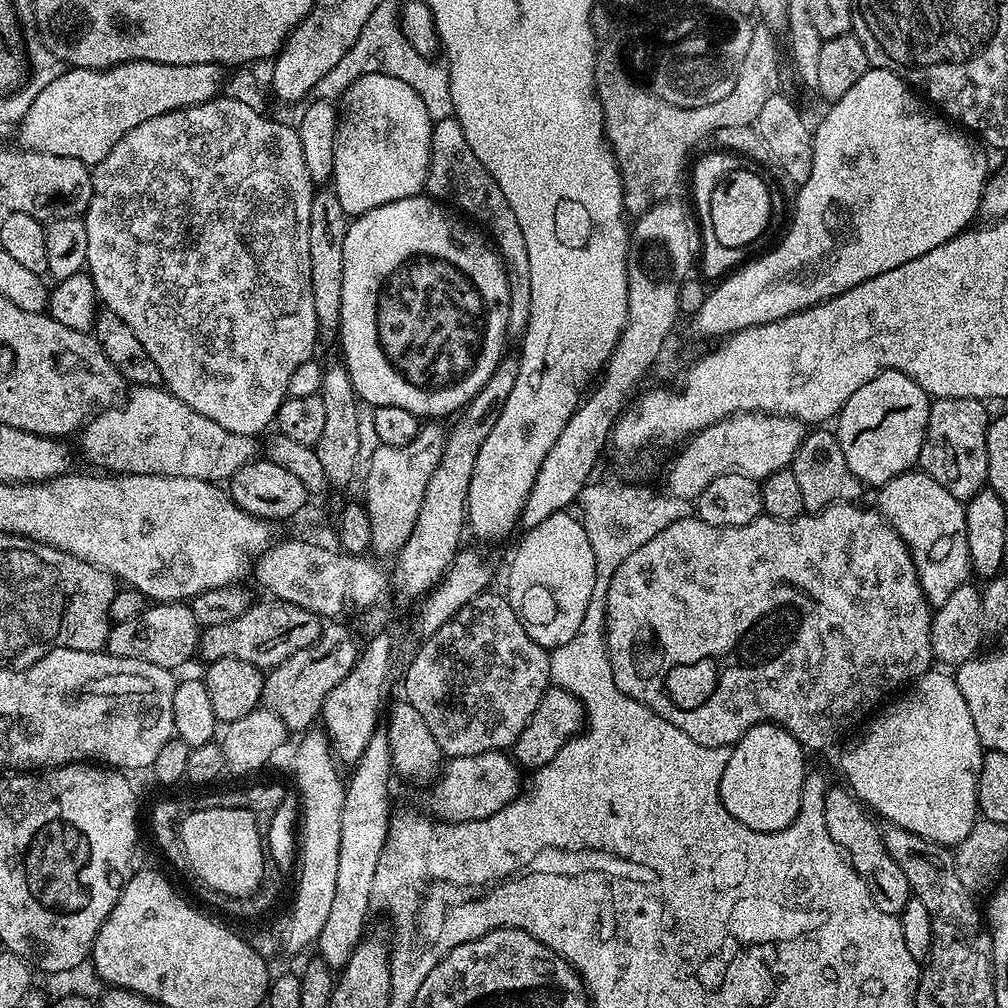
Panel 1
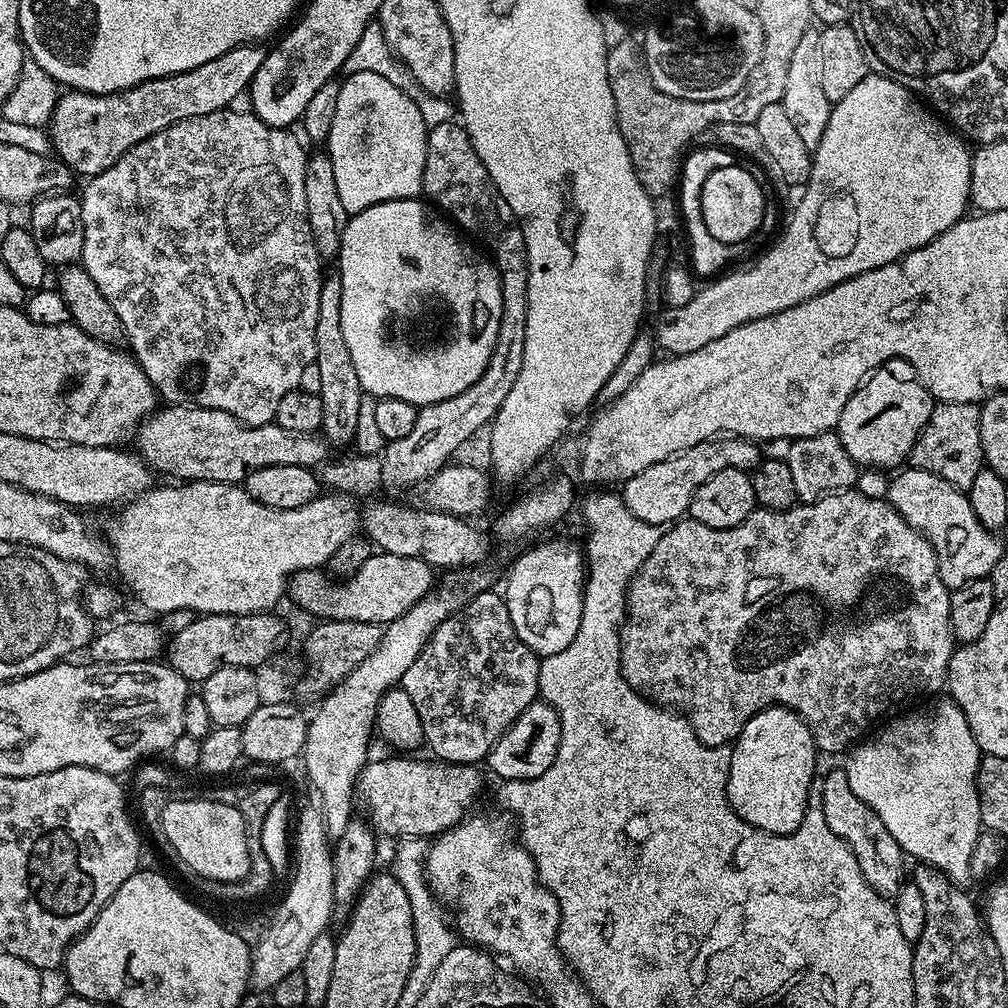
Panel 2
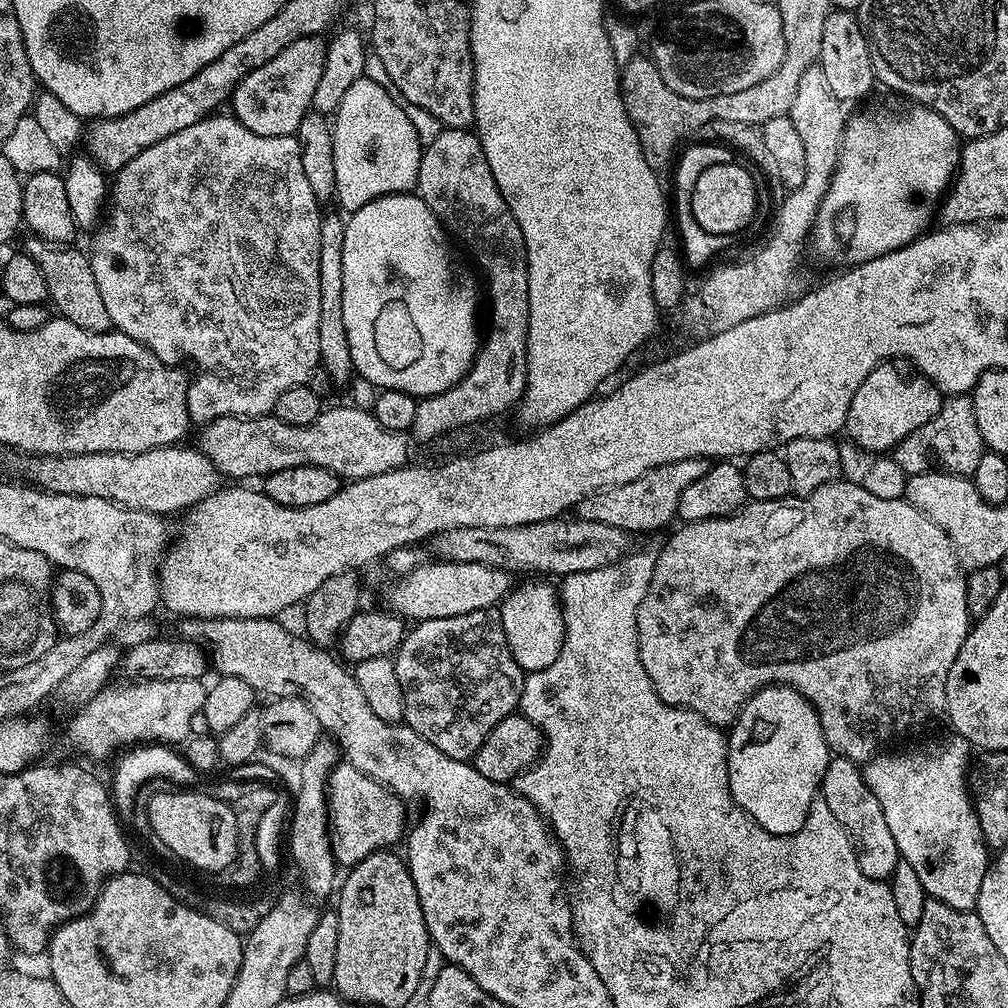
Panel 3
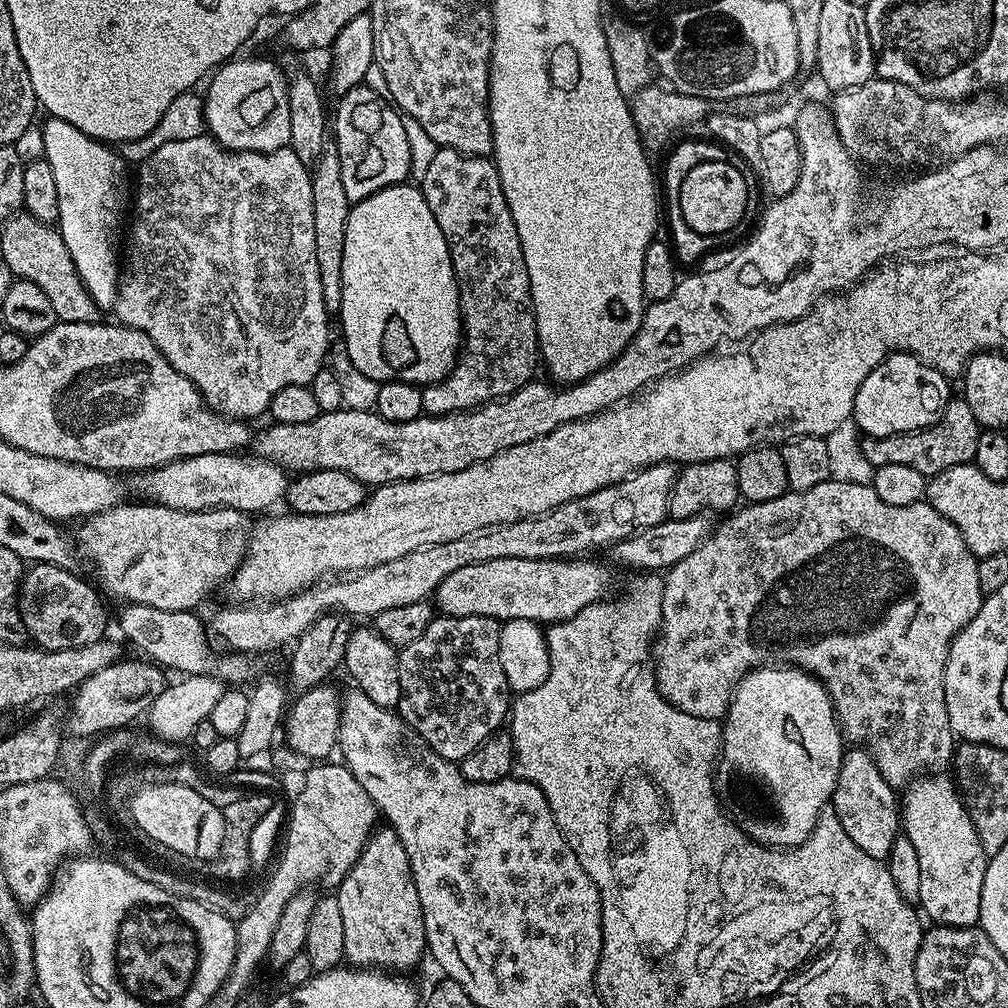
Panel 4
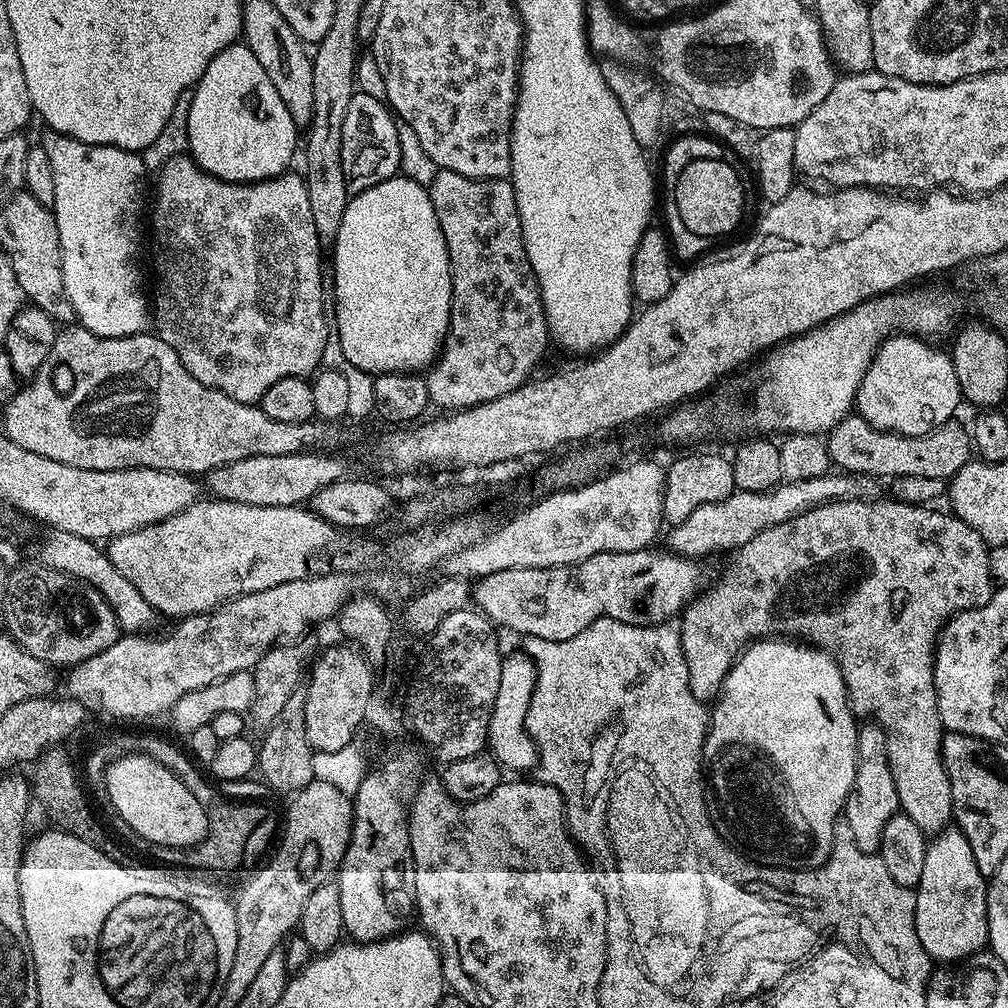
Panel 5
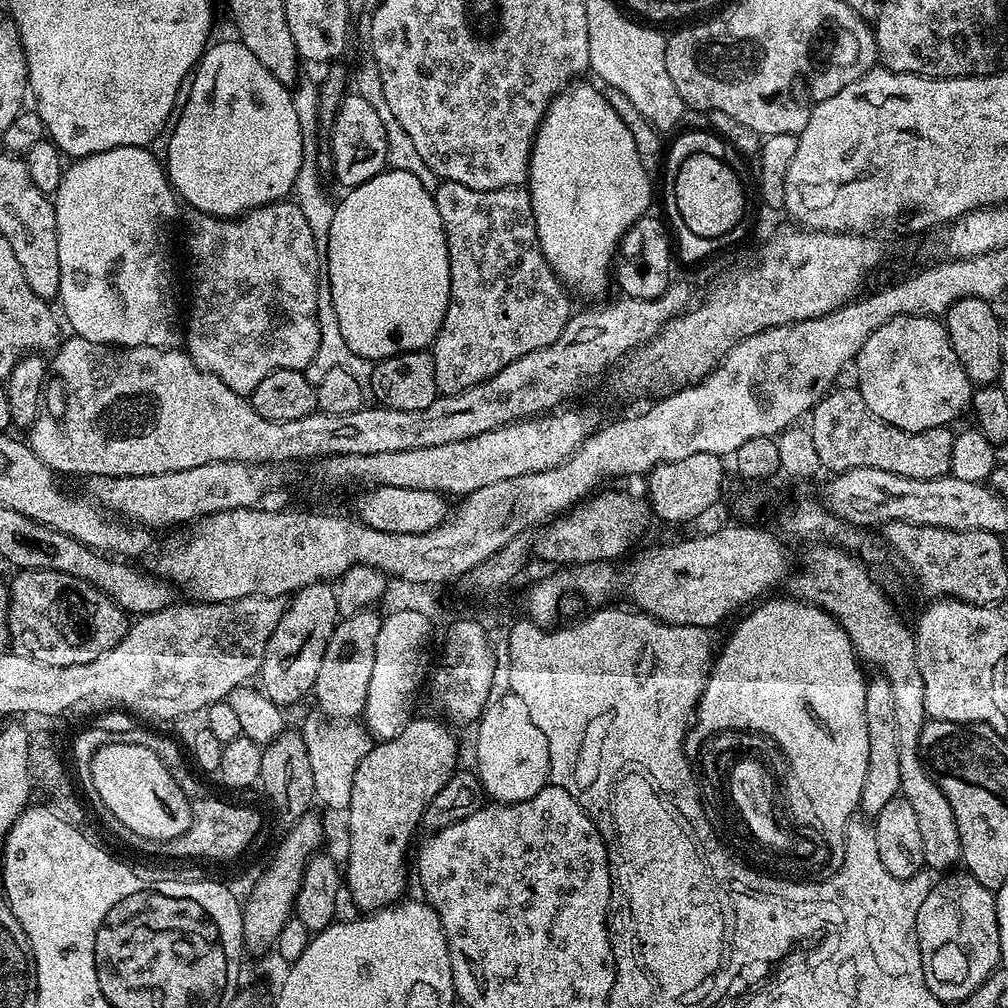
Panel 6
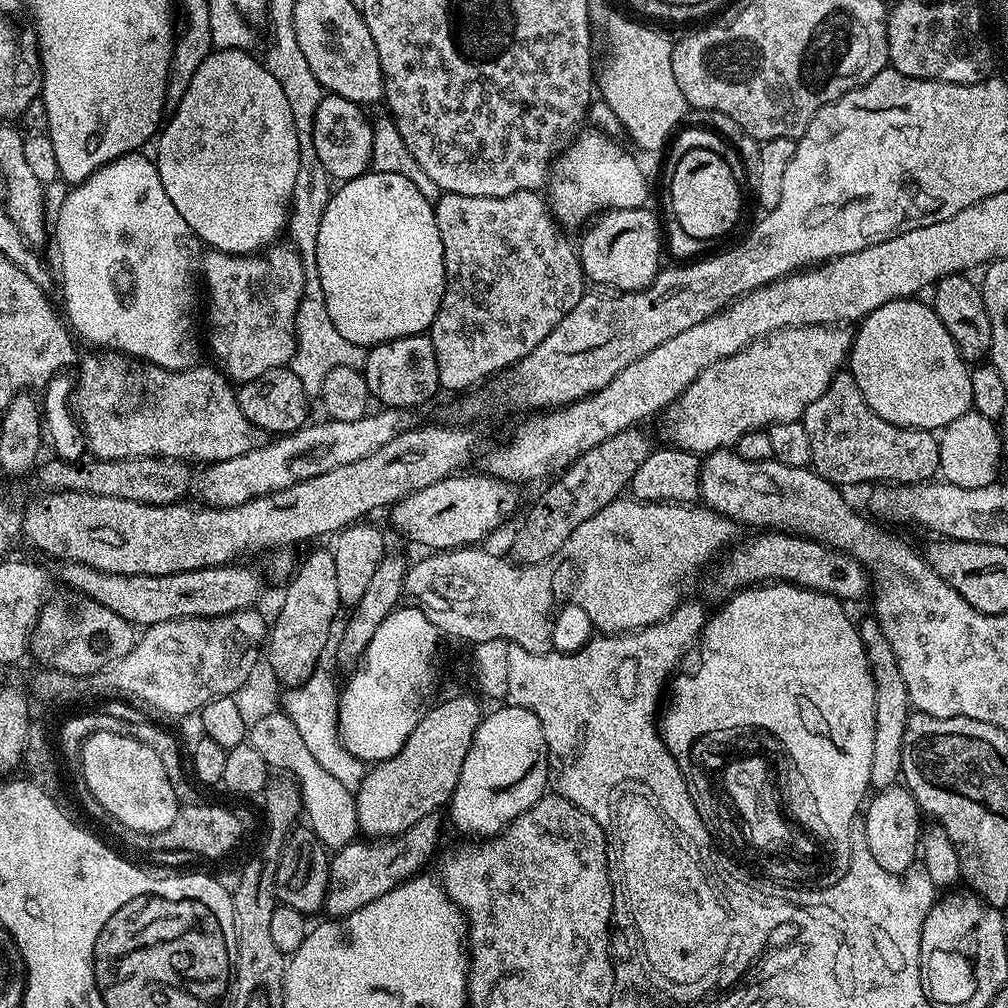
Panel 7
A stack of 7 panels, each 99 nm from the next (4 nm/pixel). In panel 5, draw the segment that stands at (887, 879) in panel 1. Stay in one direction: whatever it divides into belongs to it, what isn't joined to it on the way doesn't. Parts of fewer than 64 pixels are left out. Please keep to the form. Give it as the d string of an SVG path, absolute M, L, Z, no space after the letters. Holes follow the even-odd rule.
M875 722L859 725L856 734L856 773L854 786L844 803L843 823L848 823L847 835L856 843L858 850L879 853L882 832L886 822L900 812L898 790L894 790L894 774L888 761L888 739L882 726Z

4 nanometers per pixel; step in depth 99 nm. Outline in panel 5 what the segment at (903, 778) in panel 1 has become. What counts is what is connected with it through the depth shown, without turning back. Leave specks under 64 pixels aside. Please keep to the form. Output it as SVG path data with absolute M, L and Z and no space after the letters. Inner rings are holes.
M949 826L943 832L937 832L928 840L928 849L926 850L926 863L922 866L922 878L920 883L916 885L914 891L916 893L916 909L914 910L914 926L918 934L918 942L922 942L922 946L926 950L929 960L939 962L941 965L948 966L951 960L964 960L975 957L981 951L980 947L988 944L988 885L989 881L978 870L978 862L974 862L974 850L970 850L970 842L966 840L966 834L960 832L955 826Z

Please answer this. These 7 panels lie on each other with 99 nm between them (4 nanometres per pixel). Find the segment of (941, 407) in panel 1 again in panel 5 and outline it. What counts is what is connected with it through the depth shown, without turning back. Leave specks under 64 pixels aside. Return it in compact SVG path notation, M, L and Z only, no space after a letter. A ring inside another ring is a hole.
M849 414L827 433L828 458L837 469L845 473L857 473L875 478L912 475L919 478L942 479L947 482L974 456L974 445L969 429L965 425L963 428L958 421L956 418L950 419L932 432L921 436L903 436L897 432L878 430L870 426L866 418L858 414Z

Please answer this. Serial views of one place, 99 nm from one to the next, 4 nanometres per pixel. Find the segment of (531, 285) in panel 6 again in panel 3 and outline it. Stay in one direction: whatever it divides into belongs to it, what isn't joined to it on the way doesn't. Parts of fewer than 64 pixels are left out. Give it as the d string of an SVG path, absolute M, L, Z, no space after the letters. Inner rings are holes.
M441 127L438 138L423 145L415 191L441 225L472 251L477 266L484 271L488 304L492 307L488 312L488 332L486 328L470 370L450 390L423 397L417 403L410 432L419 441L436 440L447 432L500 416L523 398L528 377L530 302L526 242L506 206L506 198L502 198L502 190L498 190L498 182L494 182L494 174L490 174L490 162L482 154L482 142L475 131Z

